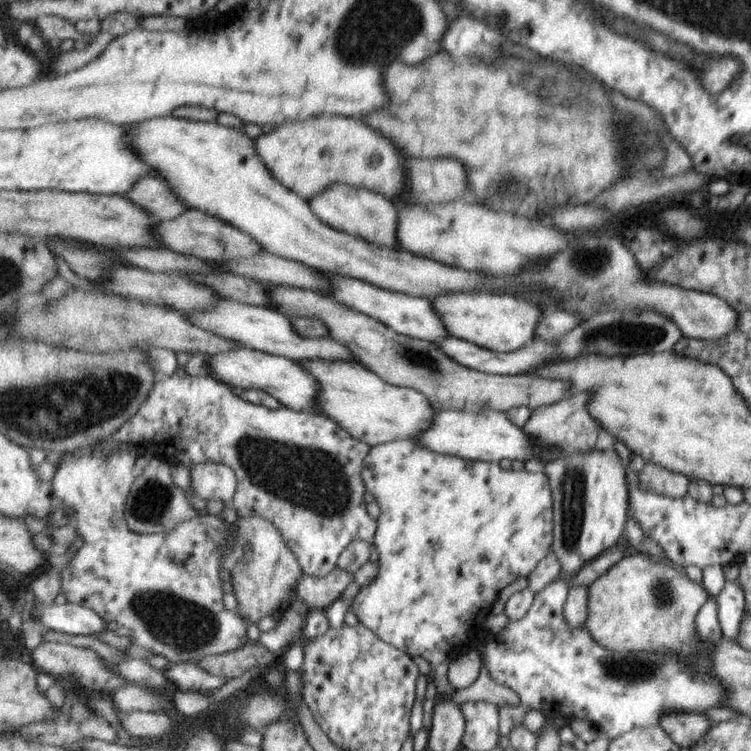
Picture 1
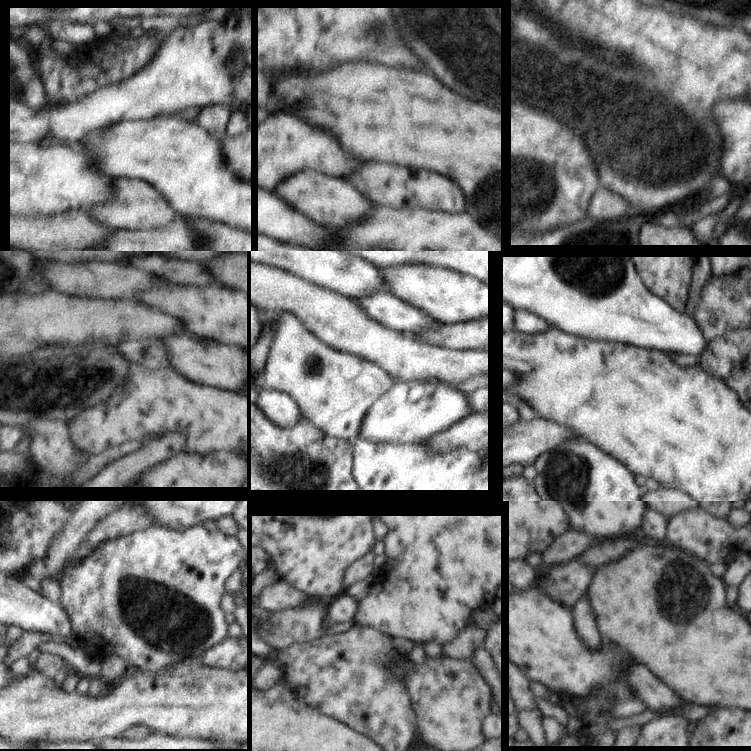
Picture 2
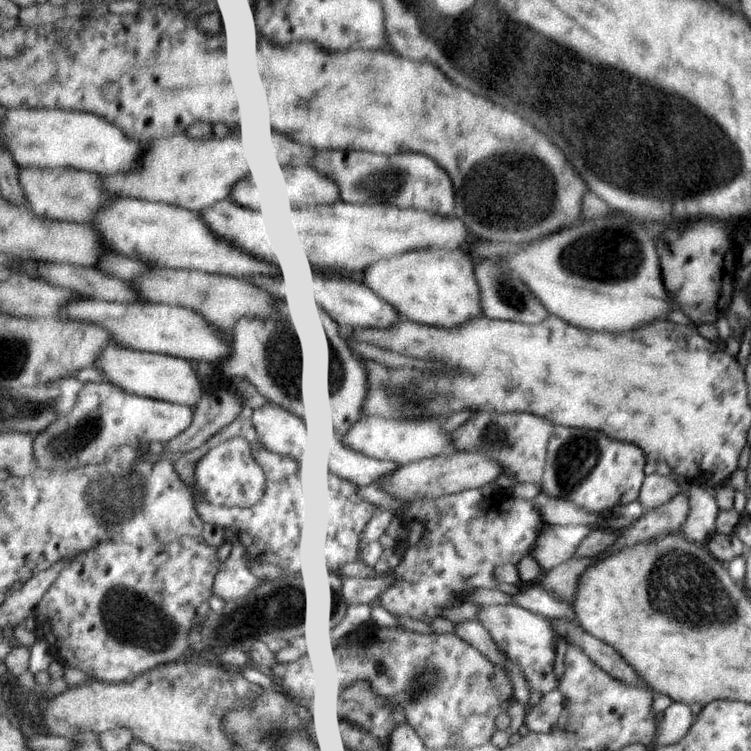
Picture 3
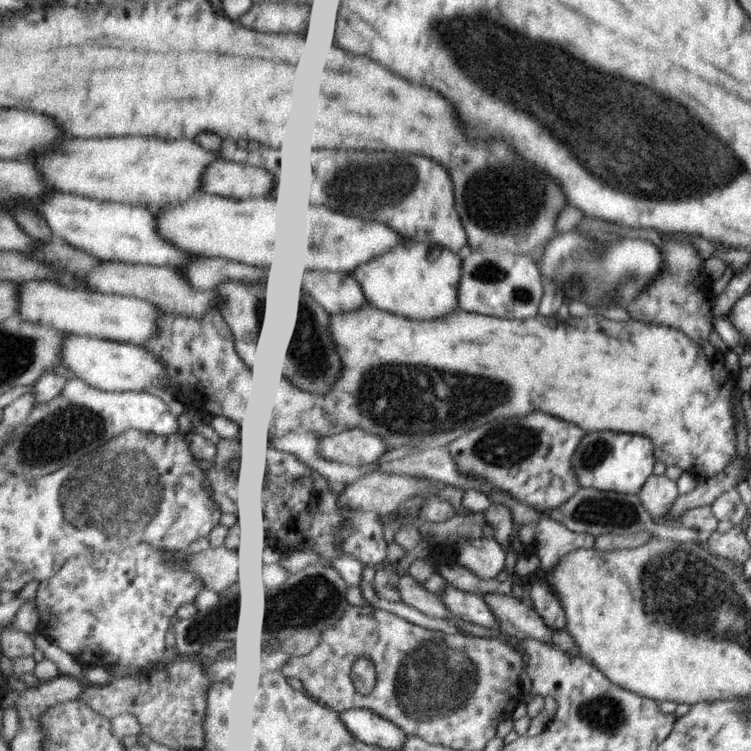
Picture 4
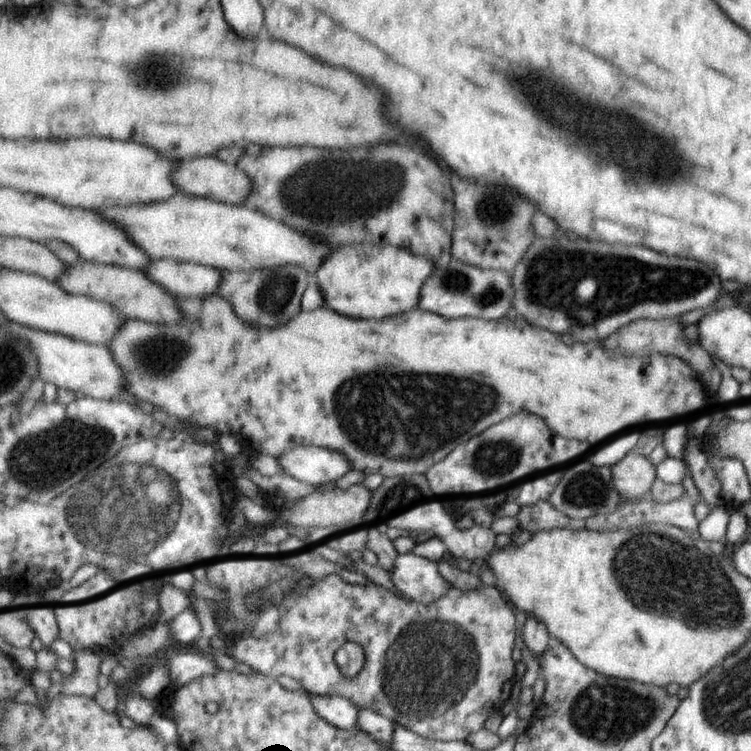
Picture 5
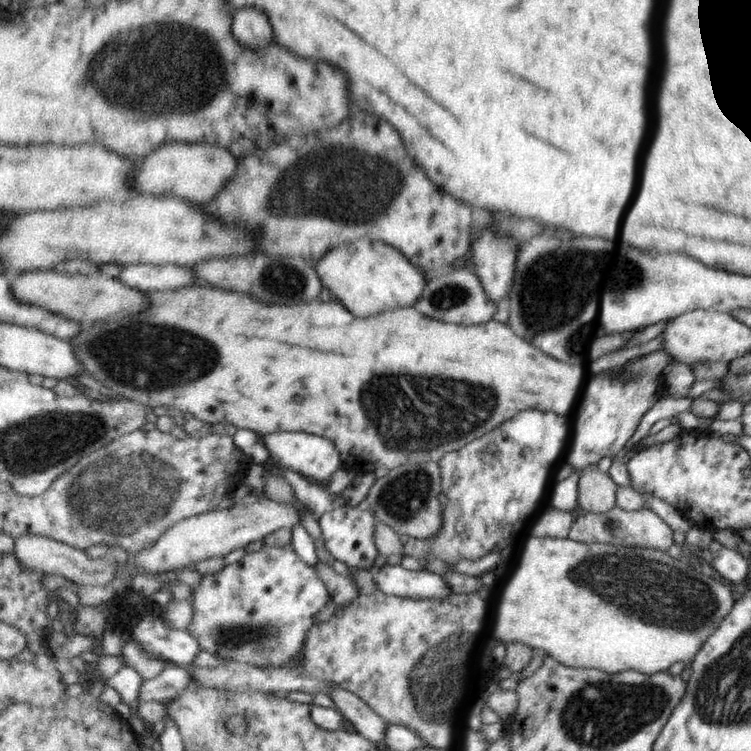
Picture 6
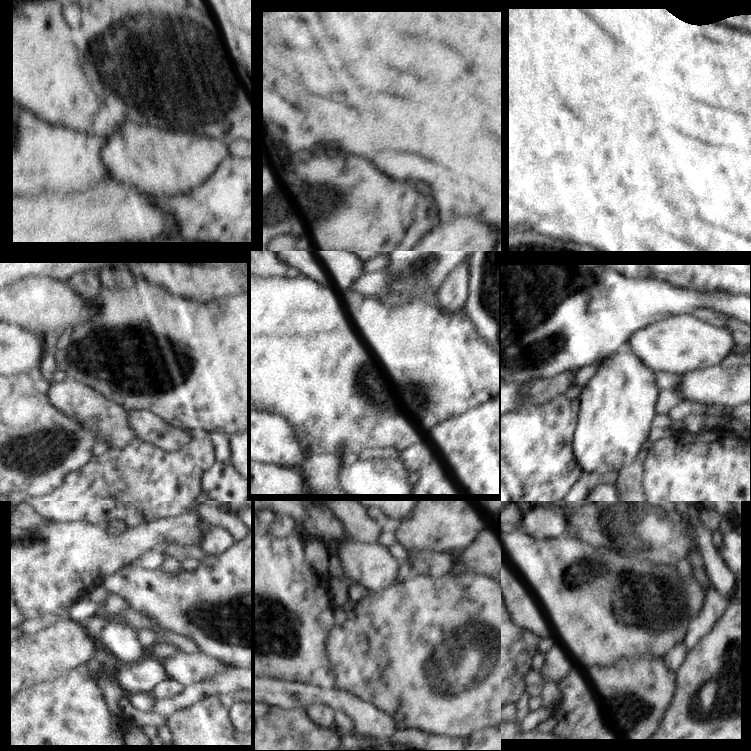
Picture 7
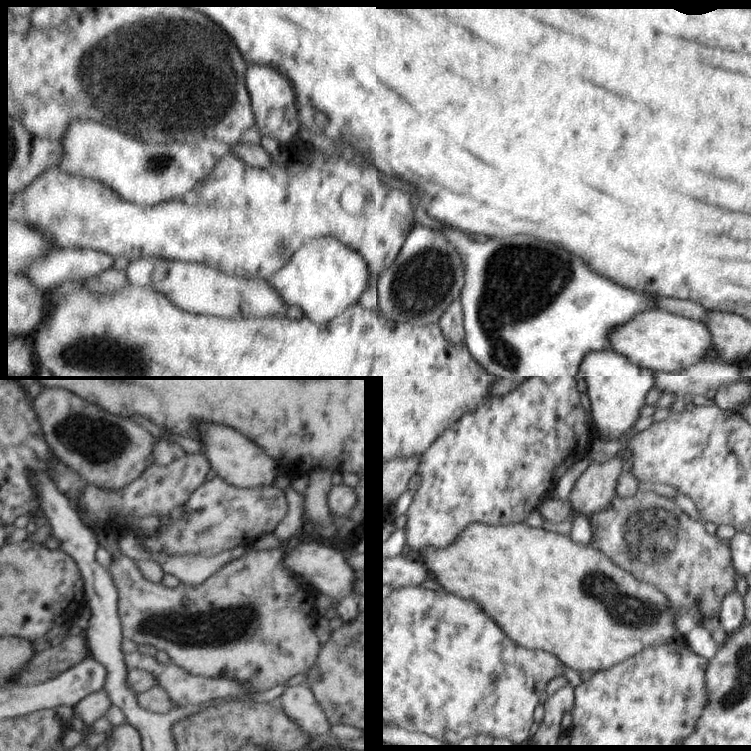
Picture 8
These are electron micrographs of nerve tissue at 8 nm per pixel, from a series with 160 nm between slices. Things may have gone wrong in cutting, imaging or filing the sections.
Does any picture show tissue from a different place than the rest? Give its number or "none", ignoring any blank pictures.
none

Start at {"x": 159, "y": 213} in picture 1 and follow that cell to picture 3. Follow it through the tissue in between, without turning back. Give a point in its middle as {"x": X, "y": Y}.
{"x": 65, "y": 195}

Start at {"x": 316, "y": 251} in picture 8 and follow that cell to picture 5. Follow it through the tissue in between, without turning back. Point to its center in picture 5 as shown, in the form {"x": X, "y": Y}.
{"x": 368, "y": 281}

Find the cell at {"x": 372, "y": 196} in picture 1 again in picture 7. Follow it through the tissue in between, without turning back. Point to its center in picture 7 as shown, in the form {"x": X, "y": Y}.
{"x": 157, "y": 163}

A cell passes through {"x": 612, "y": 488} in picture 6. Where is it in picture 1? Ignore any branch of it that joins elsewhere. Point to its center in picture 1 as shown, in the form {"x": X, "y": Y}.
{"x": 652, "y": 478}

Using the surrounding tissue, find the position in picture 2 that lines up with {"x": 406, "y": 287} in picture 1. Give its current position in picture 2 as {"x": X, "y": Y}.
{"x": 394, "y": 261}

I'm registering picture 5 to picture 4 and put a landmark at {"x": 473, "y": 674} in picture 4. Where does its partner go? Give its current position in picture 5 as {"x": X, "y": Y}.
{"x": 462, "y": 665}

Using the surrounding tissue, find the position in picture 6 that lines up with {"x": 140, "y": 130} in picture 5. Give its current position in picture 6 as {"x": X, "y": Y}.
{"x": 145, "y": 127}

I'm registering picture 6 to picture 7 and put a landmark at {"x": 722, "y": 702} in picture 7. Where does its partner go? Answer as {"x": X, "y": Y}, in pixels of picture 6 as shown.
{"x": 737, "y": 690}

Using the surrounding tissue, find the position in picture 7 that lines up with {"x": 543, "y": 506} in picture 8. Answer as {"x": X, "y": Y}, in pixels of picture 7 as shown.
{"x": 509, "y": 508}

